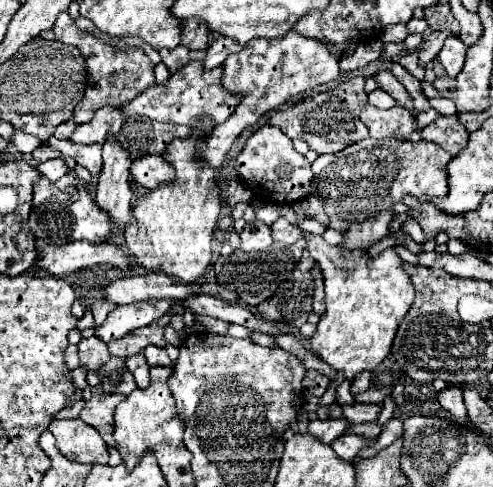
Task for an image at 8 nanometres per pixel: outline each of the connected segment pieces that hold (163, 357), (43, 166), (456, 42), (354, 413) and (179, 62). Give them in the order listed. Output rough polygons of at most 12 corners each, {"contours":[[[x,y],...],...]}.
{"contours":[[[149,345],[145,359],[151,367],[173,365],[165,349]],[[49,159],[37,165],[49,181],[61,179],[69,169],[63,159]],[[447,37],[439,53],[449,77],[457,77],[465,63],[467,45]],[[373,403],[341,405],[351,423],[377,421],[381,407]],[[185,45],[161,49],[161,59],[171,75],[191,61]]]}

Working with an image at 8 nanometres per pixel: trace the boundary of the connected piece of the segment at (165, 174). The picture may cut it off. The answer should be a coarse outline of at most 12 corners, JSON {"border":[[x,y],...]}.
{"border":[[161,155],[133,161],[135,183],[155,189],[171,181],[171,167]]}

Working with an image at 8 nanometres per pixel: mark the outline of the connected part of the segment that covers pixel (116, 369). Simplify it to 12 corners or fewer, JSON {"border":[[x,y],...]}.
{"border":[[111,357],[97,371],[105,393],[129,395],[133,375],[121,357]]}

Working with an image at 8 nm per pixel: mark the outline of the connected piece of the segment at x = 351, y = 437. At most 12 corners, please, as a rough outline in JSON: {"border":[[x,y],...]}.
{"border":[[345,433],[331,443],[341,459],[353,461],[373,439]]}

